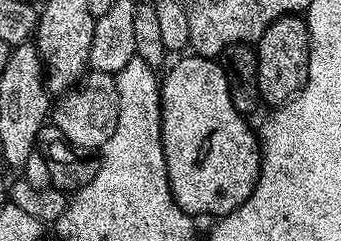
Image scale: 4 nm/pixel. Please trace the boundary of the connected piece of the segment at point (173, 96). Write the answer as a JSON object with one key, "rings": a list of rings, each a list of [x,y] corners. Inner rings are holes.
{"rings":[[[186,54],[173,68],[164,72],[161,84],[161,136],[167,161],[167,177],[173,200],[189,215],[220,217],[239,209],[257,184],[261,175],[261,145],[258,136],[249,128],[250,120],[235,109],[227,85],[225,68],[216,58]]]}

